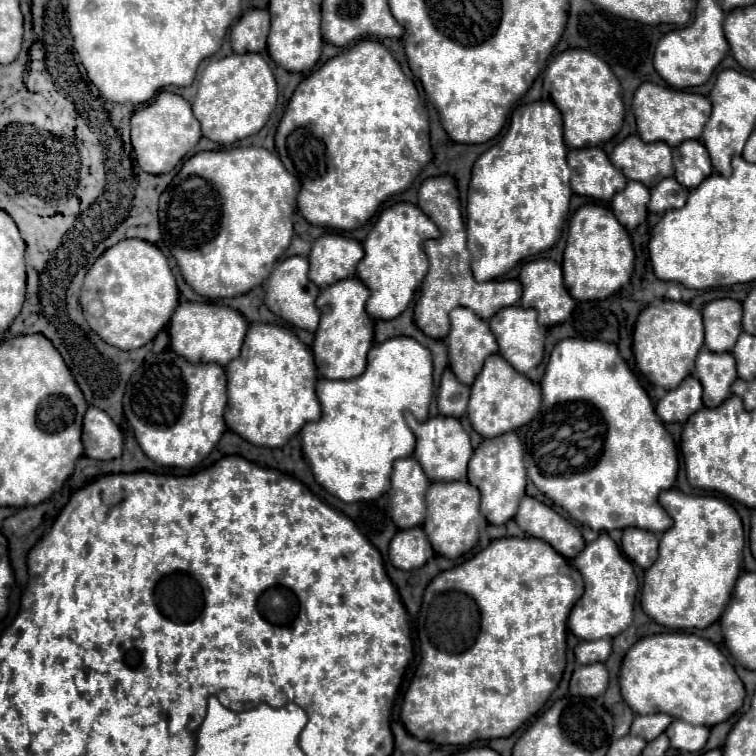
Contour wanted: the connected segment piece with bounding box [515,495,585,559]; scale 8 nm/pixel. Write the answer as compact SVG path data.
M529 495L523 497L515 521L527 535L547 541L565 559L577 557L585 547L583 535L573 523Z

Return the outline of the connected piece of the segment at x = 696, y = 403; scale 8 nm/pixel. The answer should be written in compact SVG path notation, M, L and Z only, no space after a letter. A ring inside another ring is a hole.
M689 375L677 389L665 393L657 403L657 415L663 423L685 423L701 407L701 383Z

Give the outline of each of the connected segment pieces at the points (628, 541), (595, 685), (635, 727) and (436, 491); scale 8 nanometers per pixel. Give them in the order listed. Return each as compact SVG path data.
M623 529L621 549L625 557L643 569L653 565L657 557L657 545L659 537L655 533L647 533L645 529Z
M603 663L595 665L577 665L569 683L569 693L577 697L599 697L607 689L609 673Z
M665 713L635 715L635 721L631 725L631 733L643 737L645 741L653 741L661 733L665 733L665 729L671 725L671 721L673 721L673 717L665 715Z
M451 481L451 483L431 483L427 491L427 519L425 533L435 549L435 553L457 559L463 553L471 551L479 539L479 526L486 526L487 520L480 513L480 492L467 481Z

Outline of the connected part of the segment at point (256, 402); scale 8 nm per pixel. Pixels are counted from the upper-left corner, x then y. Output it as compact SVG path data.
M251 325L241 357L227 365L225 423L231 431L259 447L283 447L305 423L319 421L321 405L315 397L315 361L305 343L285 327Z

